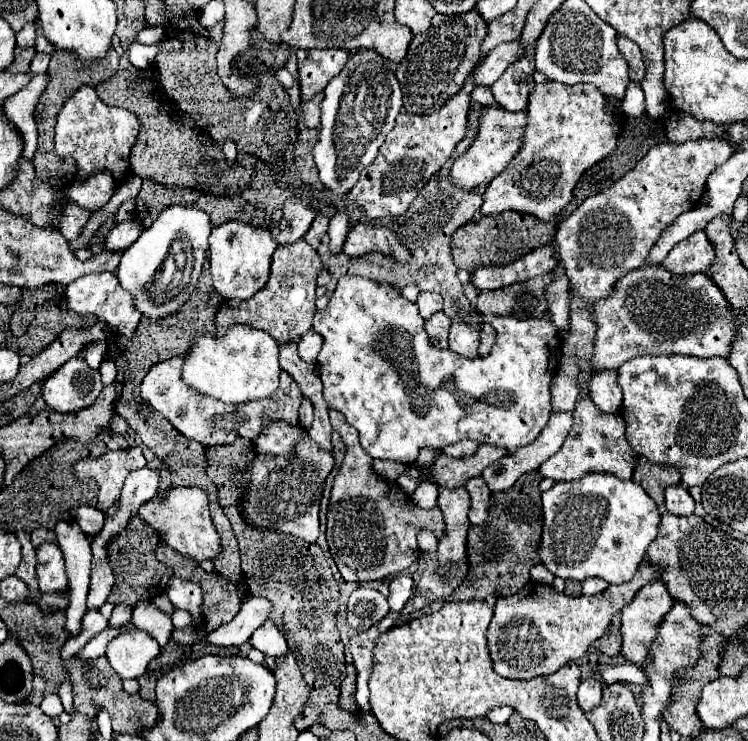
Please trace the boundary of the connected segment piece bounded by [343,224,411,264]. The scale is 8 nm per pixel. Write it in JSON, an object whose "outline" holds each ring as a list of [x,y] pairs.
{"outline":[[[355,224],[345,240],[343,252],[347,256],[365,256],[367,252],[383,252],[385,256],[395,256],[401,264],[411,260],[409,250],[399,244],[397,236],[383,226],[369,226],[369,224]]]}

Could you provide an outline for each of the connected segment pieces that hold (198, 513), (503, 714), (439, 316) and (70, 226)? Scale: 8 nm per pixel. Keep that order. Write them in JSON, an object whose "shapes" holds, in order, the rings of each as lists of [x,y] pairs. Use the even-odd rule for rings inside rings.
{"shapes":[[[[189,486],[189,488],[167,488],[163,492],[163,498],[155,496],[149,502],[141,504],[135,512],[133,518],[143,518],[145,524],[149,524],[163,546],[171,546],[179,554],[203,562],[203,560],[215,560],[221,552],[221,538],[219,532],[215,530],[211,516],[209,516],[209,498],[201,488]]],[[[499,706],[499,708],[493,708],[487,718],[493,722],[493,724],[505,724],[509,720],[509,716],[513,714],[513,710],[509,706]]],[[[435,312],[427,322],[425,322],[425,330],[429,334],[431,344],[437,350],[445,350],[447,348],[447,336],[449,336],[449,326],[451,326],[451,318],[447,318],[443,312]]],[[[67,202],[65,212],[63,212],[63,222],[59,226],[59,232],[67,238],[67,240],[75,240],[75,236],[79,236],[83,224],[87,222],[87,218],[91,216],[89,210],[83,210],[79,206],[75,206],[73,202]]]]}

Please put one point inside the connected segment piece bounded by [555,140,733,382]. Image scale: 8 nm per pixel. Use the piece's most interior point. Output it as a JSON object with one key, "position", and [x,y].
{"position":[612,232]}

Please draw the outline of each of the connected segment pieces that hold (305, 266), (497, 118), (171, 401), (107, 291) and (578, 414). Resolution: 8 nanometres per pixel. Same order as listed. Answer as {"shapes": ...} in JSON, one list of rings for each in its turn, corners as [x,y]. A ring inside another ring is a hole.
{"shapes":[[[[299,240],[295,244],[279,246],[273,254],[271,264],[271,278],[263,290],[259,290],[249,300],[223,300],[215,318],[217,334],[223,332],[223,328],[241,322],[249,324],[253,328],[269,332],[281,345],[293,340],[298,342],[304,332],[307,332],[313,323],[315,308],[315,278],[321,272],[321,258],[317,250],[313,250],[305,240]]],[[[499,106],[481,108],[477,136],[475,136],[473,144],[467,148],[467,152],[453,162],[453,166],[449,170],[449,180],[457,188],[463,188],[463,190],[485,188],[519,154],[519,148],[523,144],[525,126],[527,126],[527,110],[507,112],[505,108],[499,108]]],[[[171,358],[151,366],[149,374],[141,382],[141,396],[189,440],[197,440],[199,444],[209,448],[219,444],[231,444],[237,436],[253,440],[259,434],[259,430],[267,424],[267,420],[283,418],[289,424],[297,424],[301,392],[299,392],[299,384],[295,384],[295,380],[287,376],[287,372],[281,372],[281,384],[273,396],[247,404],[223,404],[211,396],[201,396],[199,392],[185,386],[179,378],[181,364],[183,358]]],[[[111,272],[87,274],[87,276],[71,282],[65,290],[65,298],[67,298],[67,306],[71,312],[83,314],[83,316],[87,316],[87,314],[97,316],[97,320],[103,320],[111,330],[117,330],[127,338],[133,336],[133,330],[141,320],[141,314],[133,306],[133,298],[129,296],[127,290],[121,288],[119,280]]],[[[585,394],[577,408],[573,410],[573,428],[563,442],[561,450],[545,460],[537,472],[541,478],[551,478],[555,482],[571,482],[587,472],[609,472],[621,480],[629,480],[633,476],[633,468],[637,464],[637,454],[629,448],[625,438],[625,422],[617,414],[601,412],[591,398]]]]}

